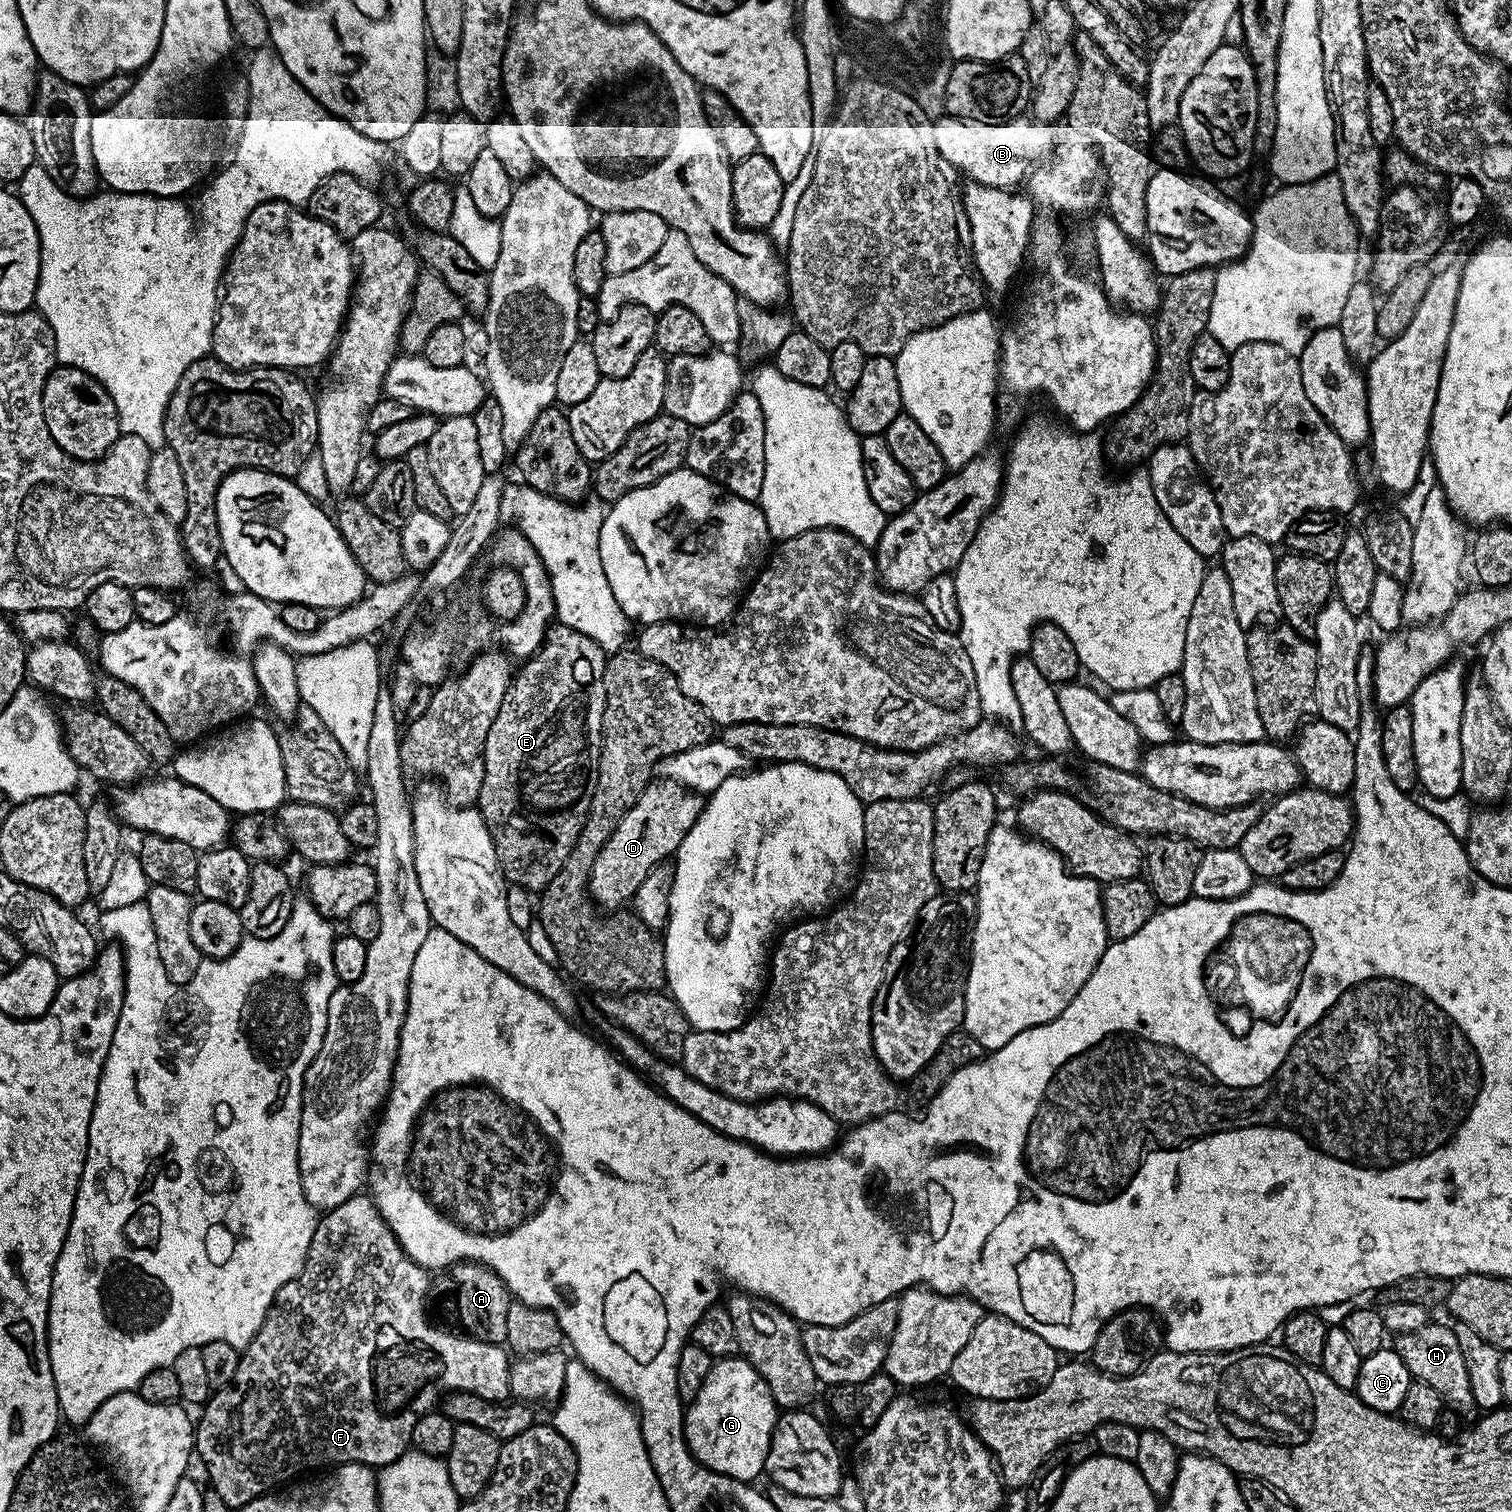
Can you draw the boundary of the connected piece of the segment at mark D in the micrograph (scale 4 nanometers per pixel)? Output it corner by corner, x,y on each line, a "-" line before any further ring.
660,778
657,781
657,784
656,781
649,783
629,803
633,804
629,806
628,813
617,819
614,834
610,834
610,838
600,847
588,879
588,895
597,909
623,909
642,886
647,872
675,853
682,838
704,812
706,800
701,793
675,780

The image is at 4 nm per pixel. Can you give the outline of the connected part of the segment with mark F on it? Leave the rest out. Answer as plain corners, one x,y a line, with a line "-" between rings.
354,1195
346,1202
342,1202
342,1206
327,1209
317,1219
304,1269
296,1275
295,1280
286,1282
286,1286
278,1290
258,1334
240,1353
238,1371
234,1373
234,1378
230,1378
226,1386
213,1391
207,1404
203,1405
201,1412
204,1413
201,1414
200,1420
198,1416
194,1424
195,1455
198,1460
200,1456
205,1470
208,1471
208,1480
212,1483
209,1484
211,1491
216,1492
218,1498
226,1502
226,1506
238,1510
254,1502
254,1498
266,1496
269,1492
295,1481
301,1474
308,1474
325,1466
367,1464
369,1468
379,1470
386,1464
394,1463
398,1450
407,1449
411,1445
414,1422
418,1422
422,1414
433,1411
447,1392
469,1392
478,1394
478,1398
501,1402
509,1399
512,1369
509,1349
498,1344
473,1340
471,1336
461,1334
459,1331
447,1332
444,1328
435,1328
424,1313
424,1303
428,1300
428,1276
430,1276
429,1269
416,1264
400,1247
390,1226
376,1209
376,1201
371,1195

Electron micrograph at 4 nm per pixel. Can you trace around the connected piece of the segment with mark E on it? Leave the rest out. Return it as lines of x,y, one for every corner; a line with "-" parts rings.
559,622
549,627
544,635
544,643
540,649
519,665
518,671
513,675
512,683
509,684
506,694
502,698
502,706
498,706
498,718
490,726
490,734
486,734
486,746
484,747
484,777
478,797
478,807
486,826
490,830
490,838
494,842
496,857
500,863
500,870
509,885
517,884
528,889
533,894
544,891
545,886
562,870
566,858
574,850
578,842
578,834
588,817
590,802
594,798
594,790
598,782
598,766
600,765
600,747
604,741
604,707
606,706
606,686
604,685
604,666
606,663
605,652
594,640
578,630
571,629

